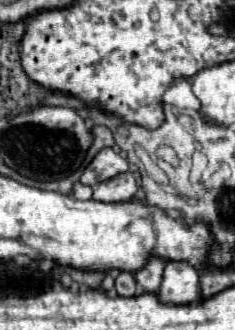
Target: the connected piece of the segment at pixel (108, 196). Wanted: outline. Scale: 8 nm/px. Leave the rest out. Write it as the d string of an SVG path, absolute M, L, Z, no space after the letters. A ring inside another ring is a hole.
M124 172L116 178L104 180L98 186L94 186L92 198L100 200L100 202L126 202L126 200L134 198L136 190L138 190L136 178L130 172Z

